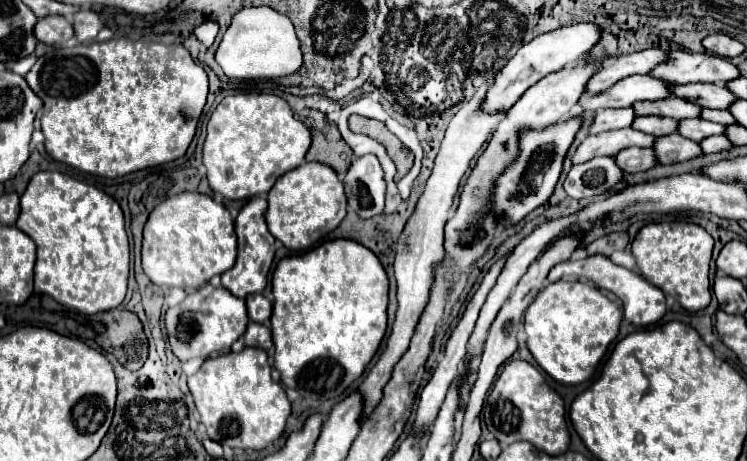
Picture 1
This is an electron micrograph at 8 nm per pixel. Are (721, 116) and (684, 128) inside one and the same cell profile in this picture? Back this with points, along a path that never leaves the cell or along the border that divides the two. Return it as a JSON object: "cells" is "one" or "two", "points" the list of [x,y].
{"cells":"two","points":[[700,117],[701,119],[707,121],[712,121],[718,124],[724,124],[725,127]]}

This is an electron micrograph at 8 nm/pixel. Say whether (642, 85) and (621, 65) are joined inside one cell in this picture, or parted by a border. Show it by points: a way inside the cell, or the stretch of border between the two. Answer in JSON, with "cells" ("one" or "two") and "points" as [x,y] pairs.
{"cells":"two","points":[[588,94],[596,95],[600,94],[600,92],[605,92],[613,85],[616,85],[616,82],[628,76],[650,75]]}

